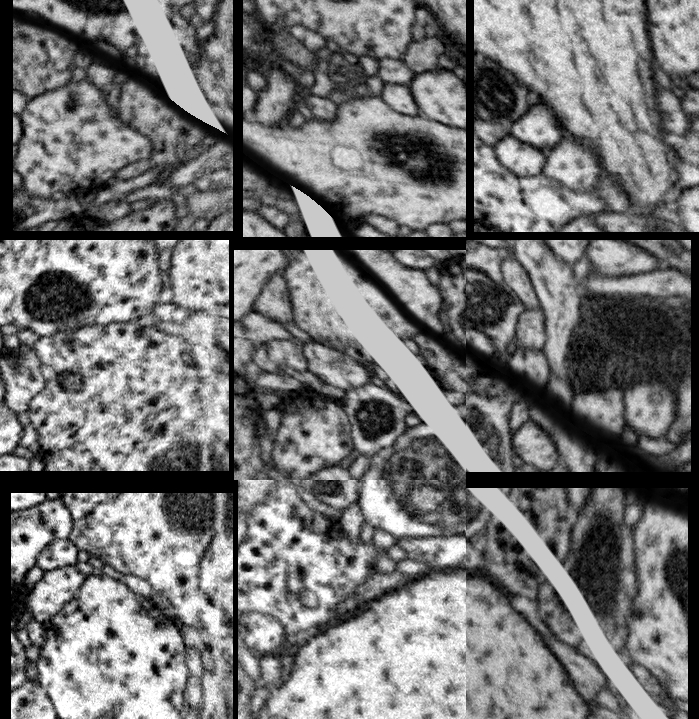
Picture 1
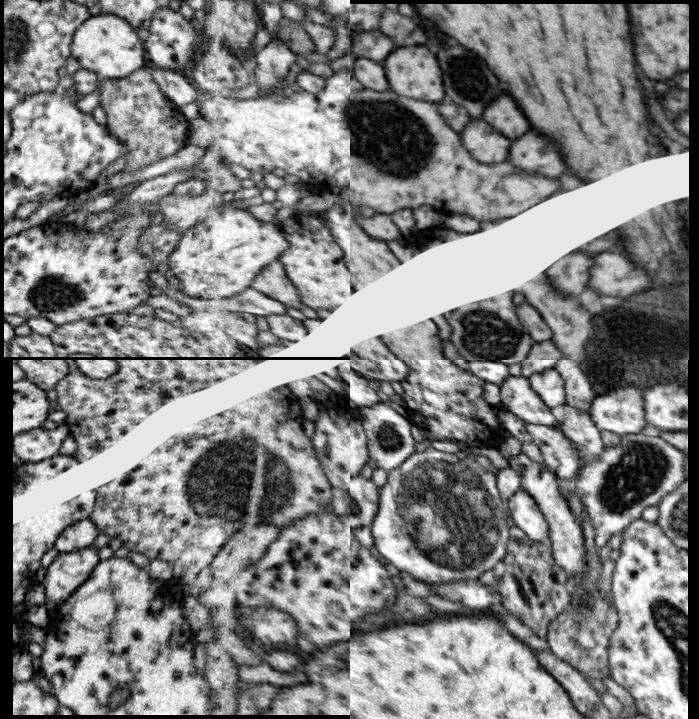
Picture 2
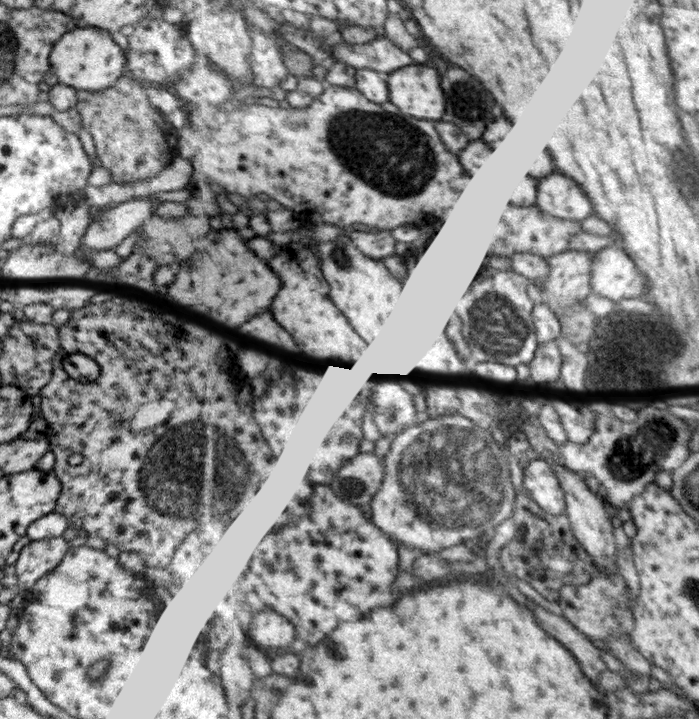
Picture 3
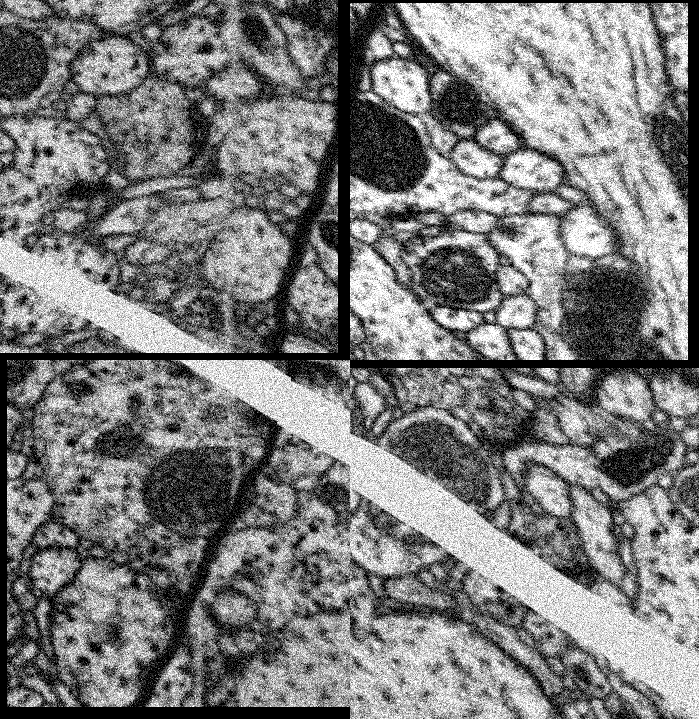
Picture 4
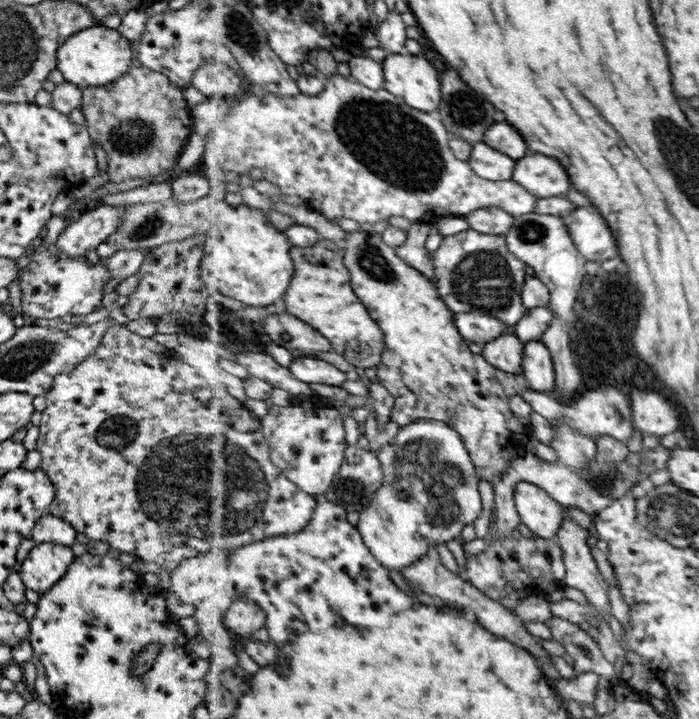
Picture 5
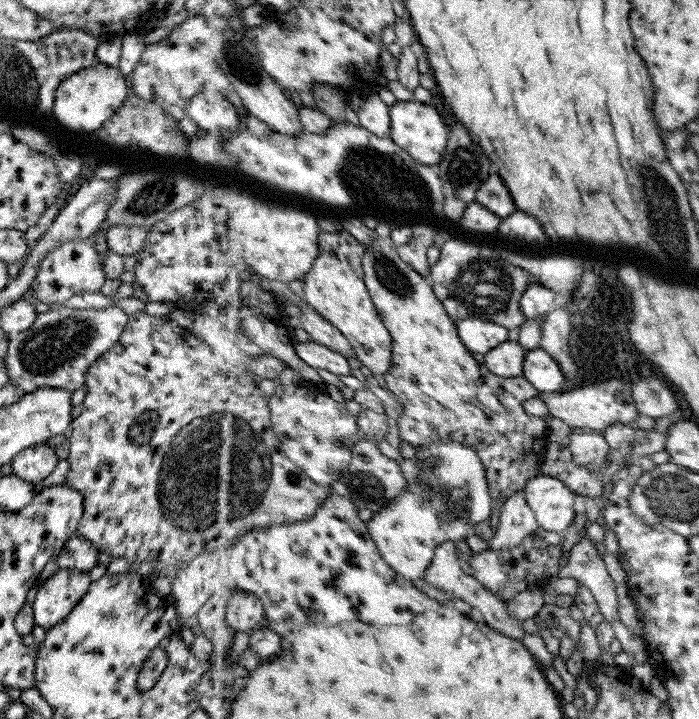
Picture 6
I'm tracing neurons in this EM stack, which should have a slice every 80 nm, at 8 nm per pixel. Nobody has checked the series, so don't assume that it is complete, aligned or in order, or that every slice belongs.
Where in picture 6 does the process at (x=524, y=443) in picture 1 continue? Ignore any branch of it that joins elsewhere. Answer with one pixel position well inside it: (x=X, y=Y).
(x=555, y=507)

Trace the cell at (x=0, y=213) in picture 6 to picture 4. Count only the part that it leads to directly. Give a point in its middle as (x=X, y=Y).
(x=57, y=160)

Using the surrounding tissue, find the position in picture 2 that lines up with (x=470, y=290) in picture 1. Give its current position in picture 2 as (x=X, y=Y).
(x=480, y=334)

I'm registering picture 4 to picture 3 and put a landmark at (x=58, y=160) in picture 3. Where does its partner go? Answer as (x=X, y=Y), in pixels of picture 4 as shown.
(x=82, y=157)

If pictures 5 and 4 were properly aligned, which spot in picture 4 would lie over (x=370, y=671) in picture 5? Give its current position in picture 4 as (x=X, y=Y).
(x=356, y=673)

